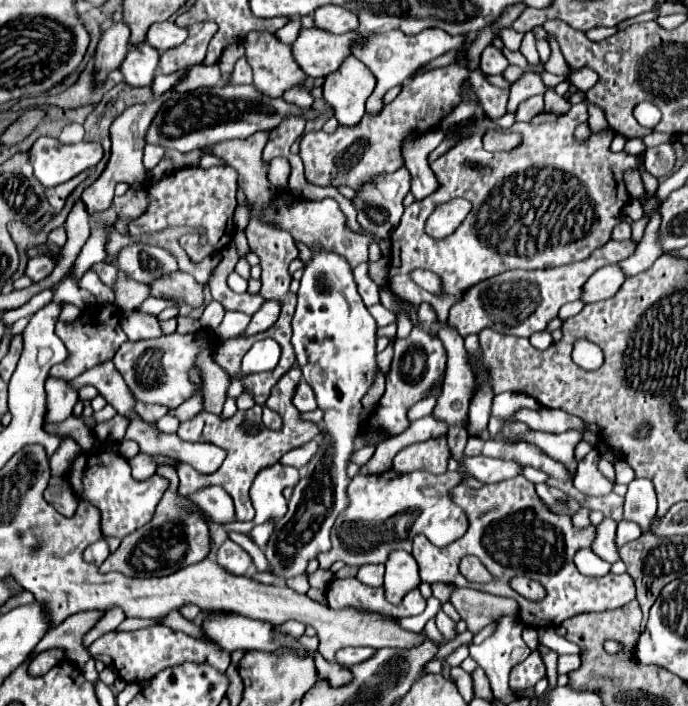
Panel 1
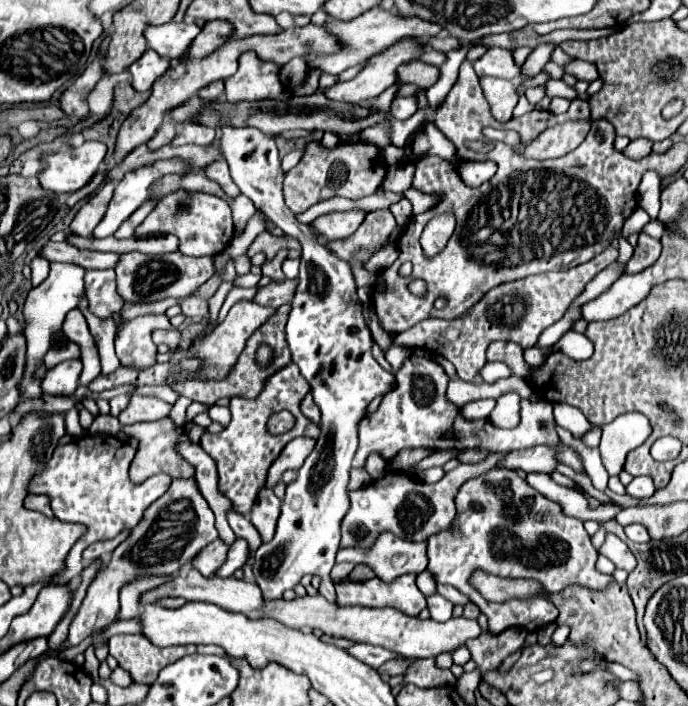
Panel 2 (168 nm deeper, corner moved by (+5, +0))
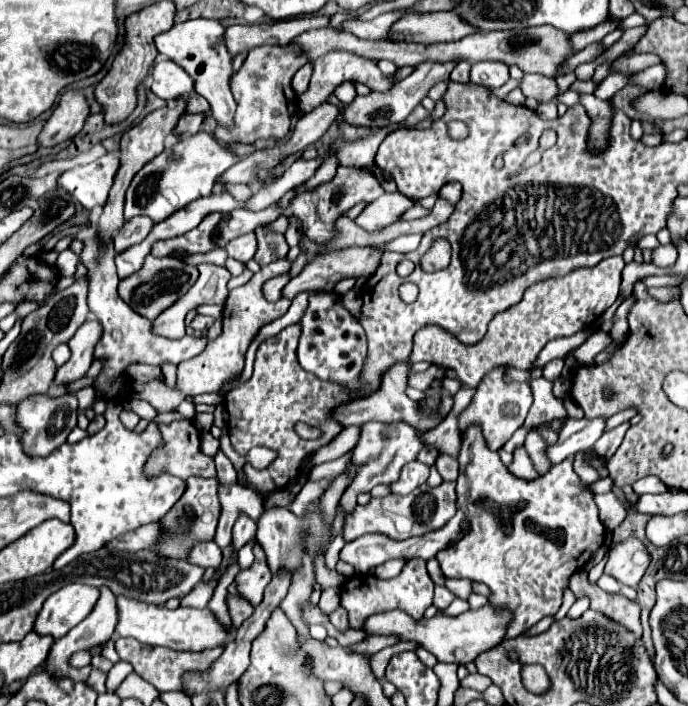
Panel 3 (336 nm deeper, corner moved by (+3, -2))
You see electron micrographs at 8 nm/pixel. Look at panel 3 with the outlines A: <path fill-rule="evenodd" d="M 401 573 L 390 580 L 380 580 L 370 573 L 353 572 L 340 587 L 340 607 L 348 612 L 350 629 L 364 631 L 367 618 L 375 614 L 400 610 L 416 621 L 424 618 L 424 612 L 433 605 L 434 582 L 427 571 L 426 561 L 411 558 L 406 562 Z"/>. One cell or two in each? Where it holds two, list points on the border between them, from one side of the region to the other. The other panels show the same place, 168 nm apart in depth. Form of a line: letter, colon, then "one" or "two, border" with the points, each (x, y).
A: one

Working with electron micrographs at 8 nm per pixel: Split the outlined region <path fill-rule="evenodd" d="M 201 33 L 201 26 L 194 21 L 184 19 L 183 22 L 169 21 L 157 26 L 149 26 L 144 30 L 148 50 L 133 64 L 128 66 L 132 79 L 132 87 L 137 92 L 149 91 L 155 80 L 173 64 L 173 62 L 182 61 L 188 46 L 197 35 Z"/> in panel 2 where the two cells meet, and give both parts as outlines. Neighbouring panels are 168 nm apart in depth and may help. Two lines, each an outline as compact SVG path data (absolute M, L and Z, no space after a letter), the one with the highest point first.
M169 21L144 30L148 49L155 50L159 56L172 62L182 61L188 46L201 33L201 26L194 21Z
M148 49L133 64L128 66L132 79L132 87L137 92L149 91L155 80L173 64L172 61L159 56L155 50Z

